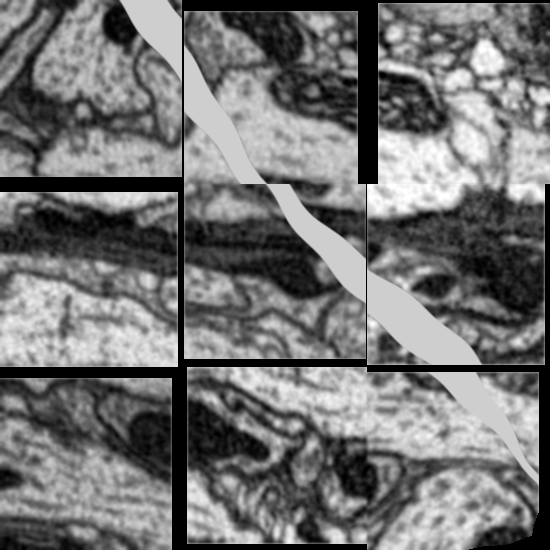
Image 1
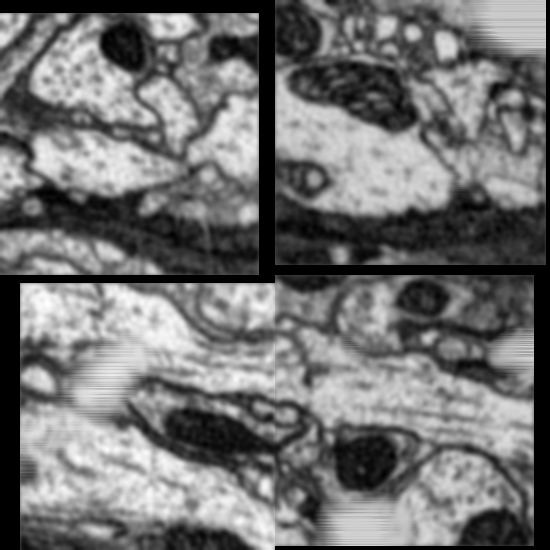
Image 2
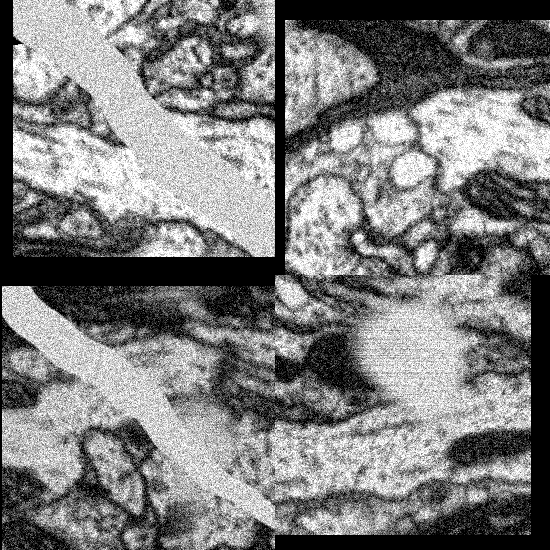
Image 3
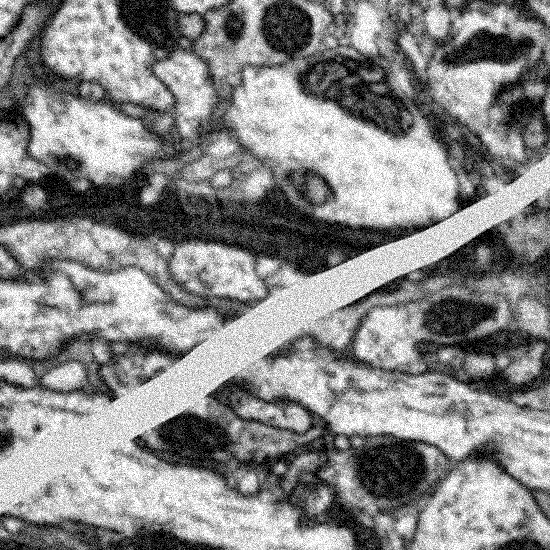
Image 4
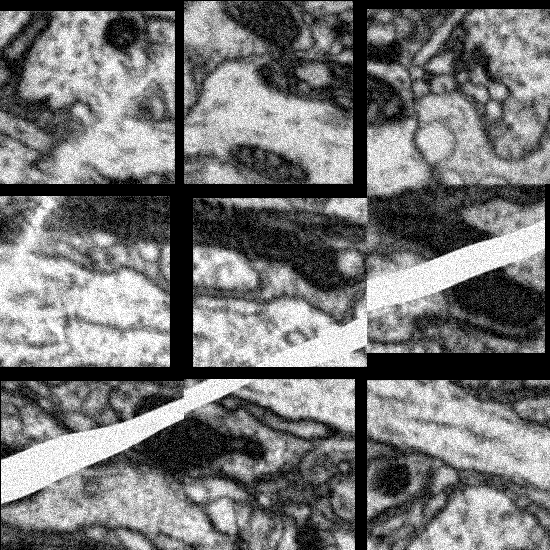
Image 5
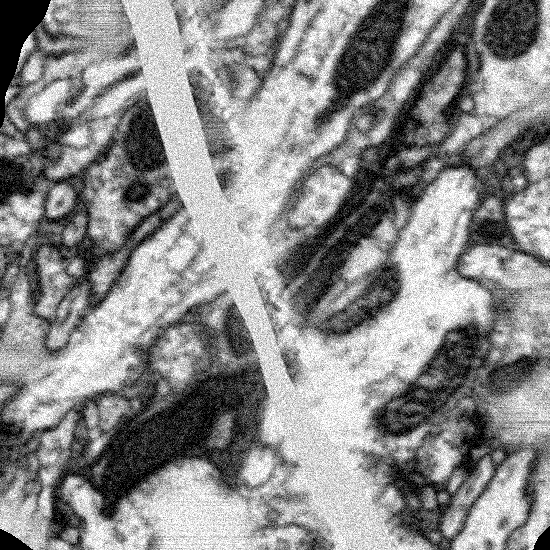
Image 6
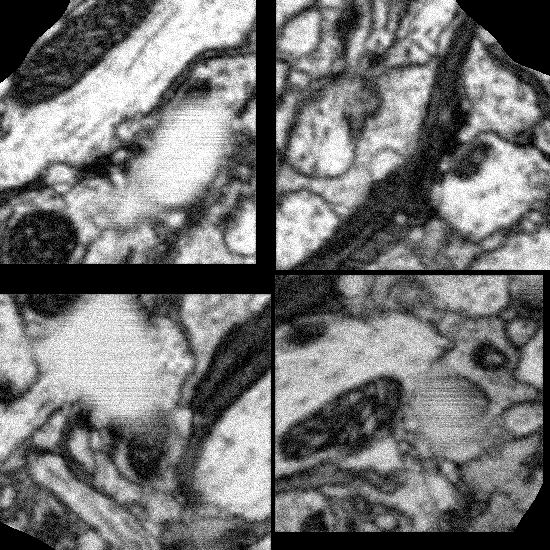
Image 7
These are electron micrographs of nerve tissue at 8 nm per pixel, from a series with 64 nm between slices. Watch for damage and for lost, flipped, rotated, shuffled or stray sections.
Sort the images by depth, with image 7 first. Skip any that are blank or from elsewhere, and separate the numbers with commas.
7, 4, 2, 1, 5, 3, 6

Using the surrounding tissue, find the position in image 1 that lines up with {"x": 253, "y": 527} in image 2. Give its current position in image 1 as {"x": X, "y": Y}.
{"x": 234, "y": 531}

